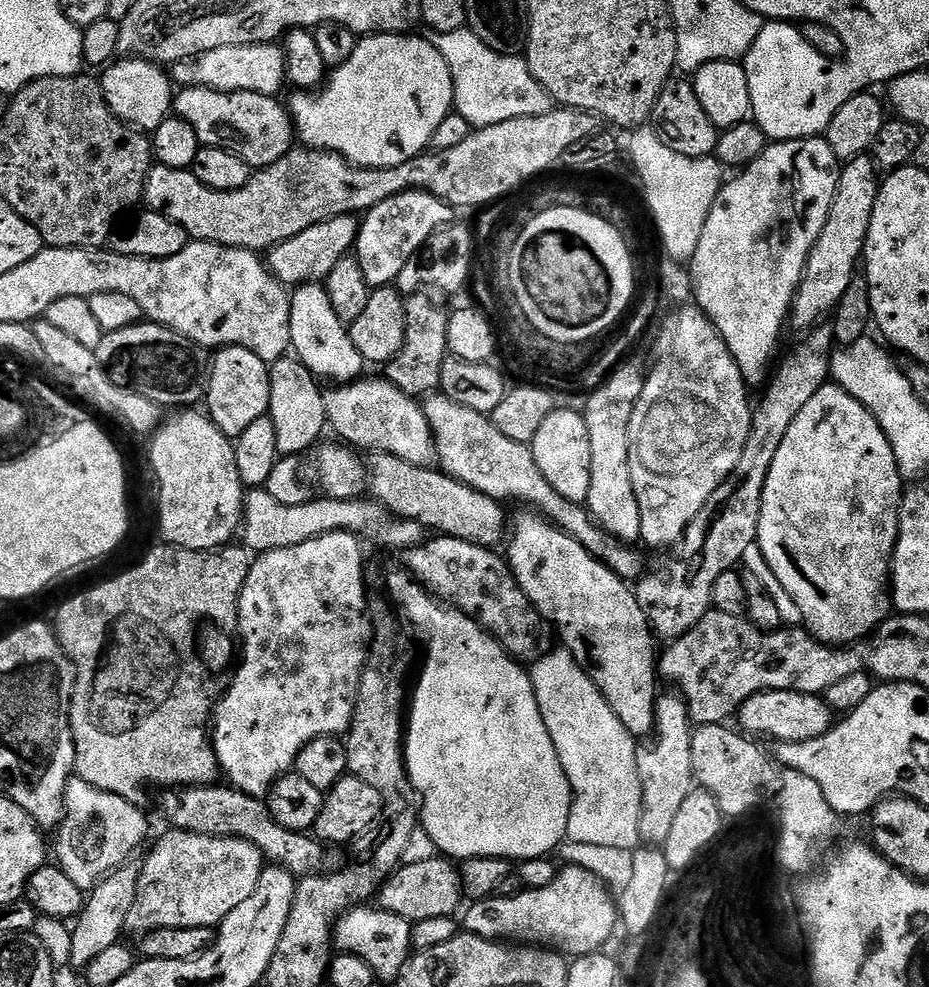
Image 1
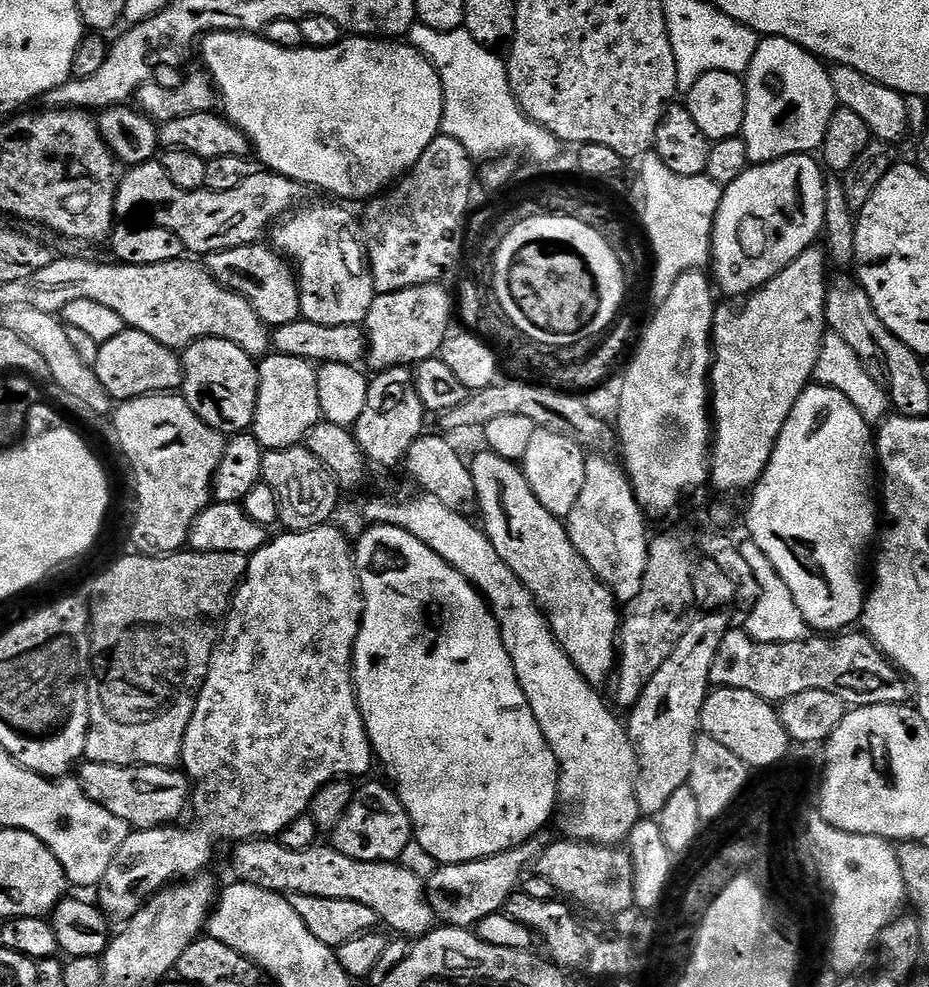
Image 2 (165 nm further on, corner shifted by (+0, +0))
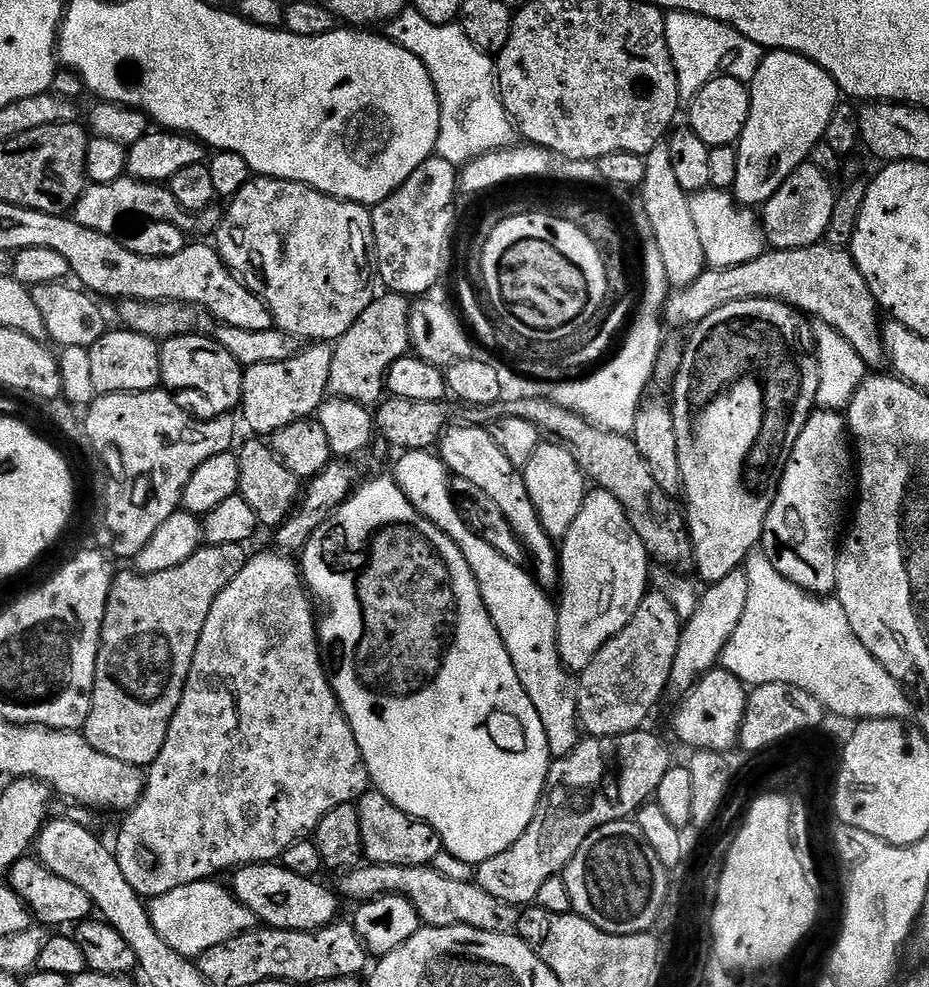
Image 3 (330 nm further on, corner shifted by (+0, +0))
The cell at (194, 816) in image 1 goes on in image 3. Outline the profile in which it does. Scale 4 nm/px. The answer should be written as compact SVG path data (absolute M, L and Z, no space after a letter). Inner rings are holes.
M361 863L358 868L347 869L340 880L341 897L363 902L377 896L404 896L418 910L421 921L430 928L449 928L466 925L474 930L486 930L490 934L511 933L517 927L518 912L513 905L486 894L474 882L457 882L438 874L434 866L386 866L385 864Z

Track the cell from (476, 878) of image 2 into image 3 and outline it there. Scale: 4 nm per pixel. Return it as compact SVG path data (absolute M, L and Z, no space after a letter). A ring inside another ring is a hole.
M649 730L631 732L621 736L594 736L581 739L572 752L553 759L548 766L548 781L544 784L544 797L540 800L538 810L530 822L530 826L502 854L494 854L486 862L475 869L474 883L486 890L486 894L494 894L502 902L513 906L528 906L538 898L538 890L550 882L550 878L561 875L571 859L578 854L579 848L594 830L615 820L627 820L655 797L656 787L666 778L666 774L674 766L672 752L668 744L660 736Z

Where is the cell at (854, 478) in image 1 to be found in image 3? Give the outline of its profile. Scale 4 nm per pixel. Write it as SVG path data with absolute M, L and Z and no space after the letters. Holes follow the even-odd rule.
M816 410L809 416L802 434L792 453L788 456L788 463L784 466L784 473L776 486L776 497L772 508L768 511L767 531L776 539L776 556L774 563L779 572L799 588L804 588L813 594L828 594L836 586L836 557L838 555L838 536L836 527L840 524L840 504L844 504L854 496L854 464L844 457L844 451L849 451L848 426L845 417L836 410Z

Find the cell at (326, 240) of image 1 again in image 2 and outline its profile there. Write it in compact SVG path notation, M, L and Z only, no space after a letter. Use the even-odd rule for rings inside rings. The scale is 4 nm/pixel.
M257 242L213 252L207 257L206 267L223 288L246 297L269 329L274 330L301 319L299 279L294 275L289 261L267 243Z

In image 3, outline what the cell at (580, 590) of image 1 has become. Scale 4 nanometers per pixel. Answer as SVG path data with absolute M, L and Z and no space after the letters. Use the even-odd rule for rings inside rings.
M484 426L449 427L438 441L438 455L444 461L453 477L465 480L471 487L486 490L486 494L498 505L498 510L506 514L506 520L524 543L530 557L530 568L536 577L536 583L545 590L557 587L560 578L558 548L552 537L546 534L538 514L534 510L534 502L530 502L530 494L526 490L526 482L521 469L516 468L498 450L498 442L494 442L491 431Z

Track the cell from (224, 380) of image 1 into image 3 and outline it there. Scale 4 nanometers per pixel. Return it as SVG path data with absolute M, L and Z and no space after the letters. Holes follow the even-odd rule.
M200 335L172 336L160 344L160 383L176 394L188 391L205 396L213 413L235 413L240 408L244 369L234 358L234 354L230 354L230 350L223 348L211 335Z

